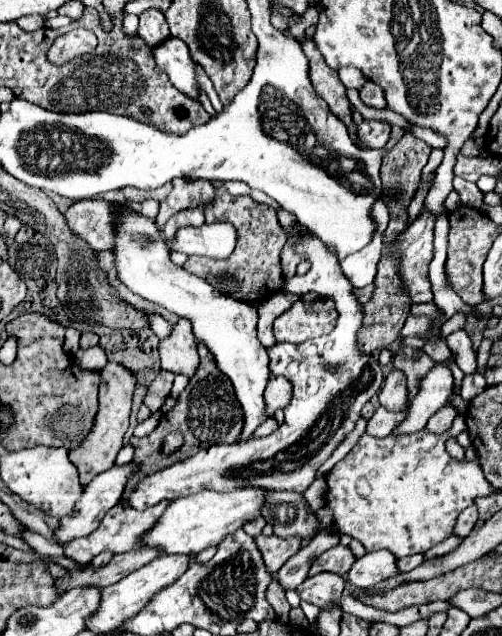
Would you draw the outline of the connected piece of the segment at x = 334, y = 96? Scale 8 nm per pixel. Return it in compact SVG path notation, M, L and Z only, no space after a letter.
M302 39L300 41L306 57L308 57L308 65L310 65L310 81L314 85L314 91L328 103L330 111L340 117L350 131L350 137L354 139L354 129L356 125L352 123L352 109L350 109L350 101L346 99L346 87L340 83L338 73L334 69L330 69L322 57L322 53L318 53L316 45L312 39Z

